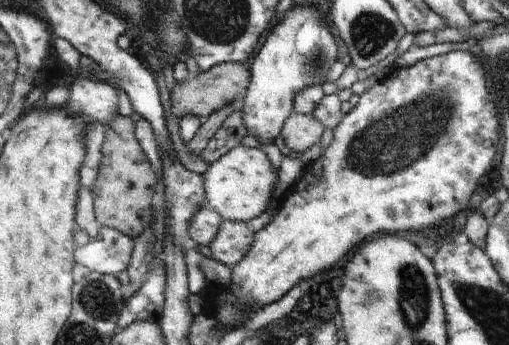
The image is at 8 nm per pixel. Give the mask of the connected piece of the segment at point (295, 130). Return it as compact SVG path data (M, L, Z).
M293 112L282 126L280 134L289 150L303 154L319 143L323 130L325 127L312 114Z

